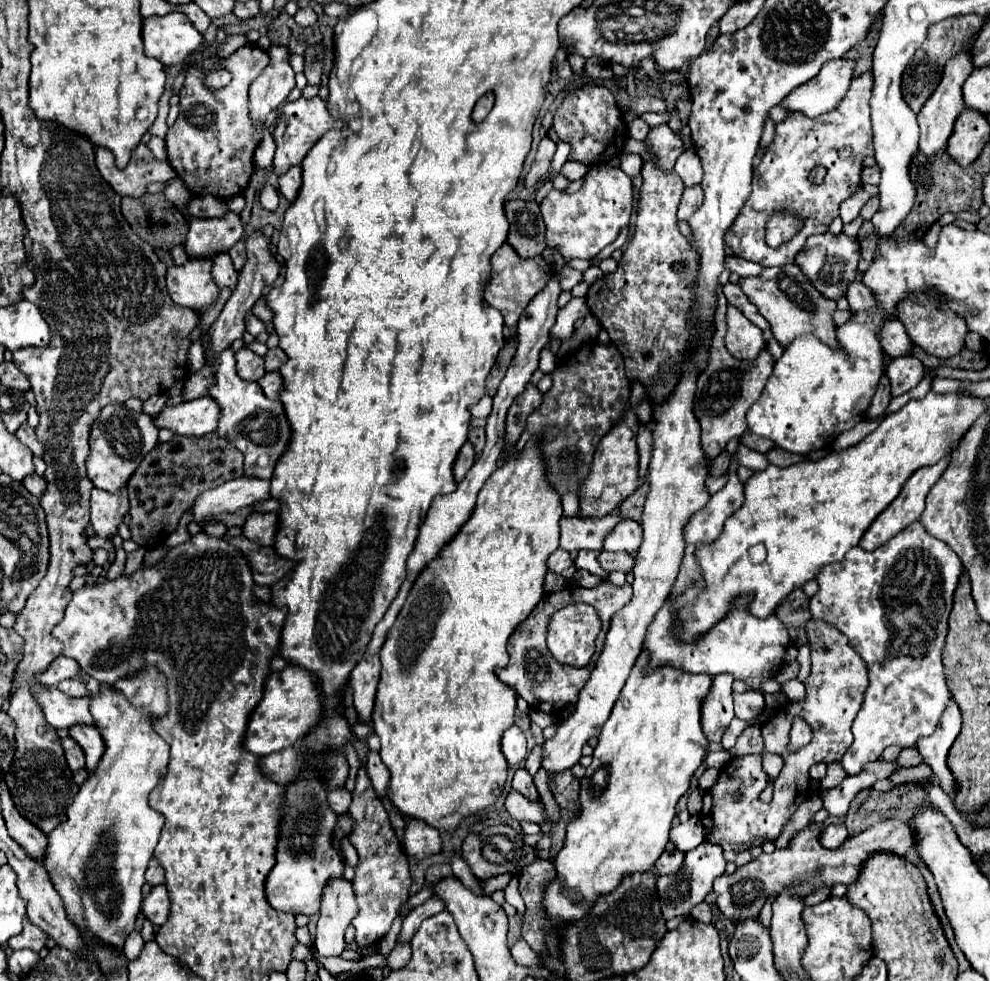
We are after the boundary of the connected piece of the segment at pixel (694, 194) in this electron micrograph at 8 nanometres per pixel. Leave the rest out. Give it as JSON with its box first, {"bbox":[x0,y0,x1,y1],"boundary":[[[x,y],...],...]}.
{"bbox":[677,185,703,221],"boundary":[[[701,185],[685,189],[681,205],[679,205],[679,211],[677,211],[677,219],[679,221],[689,221],[689,217],[699,209],[701,203],[703,203],[703,189],[701,189]]]}

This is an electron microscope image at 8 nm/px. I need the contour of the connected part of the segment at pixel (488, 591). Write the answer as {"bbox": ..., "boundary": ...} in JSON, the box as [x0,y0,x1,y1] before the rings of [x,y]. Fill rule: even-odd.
{"bbox":[373,437,563,831],"boundary":[[[539,437],[531,439],[523,451],[513,453],[505,459],[505,463],[493,471],[493,475],[487,479],[487,483],[483,485],[483,489],[479,491],[477,497],[477,505],[471,513],[471,517],[461,525],[461,529],[453,535],[453,539],[439,551],[439,555],[429,561],[425,565],[425,569],[419,573],[419,577],[415,579],[407,601],[403,605],[403,609],[397,615],[395,625],[389,629],[387,639],[381,647],[379,653],[379,661],[381,661],[381,681],[377,687],[377,699],[375,699],[375,711],[373,711],[373,727],[375,733],[381,739],[381,759],[387,765],[389,773],[391,773],[391,781],[389,781],[389,799],[393,801],[393,805],[415,819],[421,819],[425,823],[429,823],[431,827],[439,829],[439,831],[451,831],[455,829],[467,815],[477,813],[481,809],[487,809],[489,805],[493,805],[497,801],[497,797],[503,791],[503,783],[507,779],[507,759],[501,751],[501,737],[503,733],[513,725],[513,713],[515,713],[515,699],[517,693],[503,685],[493,669],[501,663],[501,661],[509,661],[507,657],[507,639],[509,635],[515,631],[515,627],[519,623],[523,623],[529,613],[533,611],[533,607],[539,603],[539,599],[543,597],[543,583],[545,583],[545,575],[547,575],[547,559],[549,555],[559,547],[559,519],[563,515],[561,509],[561,495],[555,493],[555,489],[551,487],[549,479],[547,479],[547,467],[543,463],[543,451],[541,451],[541,441]]]}

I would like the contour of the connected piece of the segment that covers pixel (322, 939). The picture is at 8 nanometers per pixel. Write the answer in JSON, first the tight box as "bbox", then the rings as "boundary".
{"bbox":[313,879,357,957],"boundary":[[[335,879],[327,885],[321,899],[321,915],[317,921],[317,935],[313,947],[323,957],[341,955],[345,949],[345,929],[357,913],[353,885],[347,879]]]}

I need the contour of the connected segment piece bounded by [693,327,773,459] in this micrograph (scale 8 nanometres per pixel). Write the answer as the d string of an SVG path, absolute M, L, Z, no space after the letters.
M717 327L715 349L711 349L711 365L705 369L705 373L699 375L693 401L693 411L701 425L701 449L711 459L715 459L721 451L725 451L727 443L733 437L739 437L747 431L745 413L759 399L773 369L773 359L767 349L763 349L763 353L753 363L747 363L731 357L723 339L725 327Z

